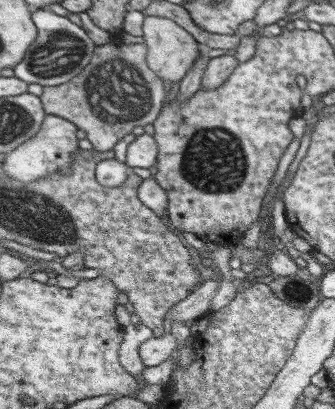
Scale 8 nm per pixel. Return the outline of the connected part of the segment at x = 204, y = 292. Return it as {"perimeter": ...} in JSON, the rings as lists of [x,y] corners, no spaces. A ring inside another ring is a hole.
{"perimeter":[[[212,281],[202,282],[191,290],[187,298],[176,302],[175,306],[171,307],[171,312],[167,315],[166,322],[164,322],[164,334],[170,332],[169,328],[173,322],[183,323],[185,320],[195,320],[207,315],[210,312],[207,309],[209,302],[215,293],[213,287]]]}

